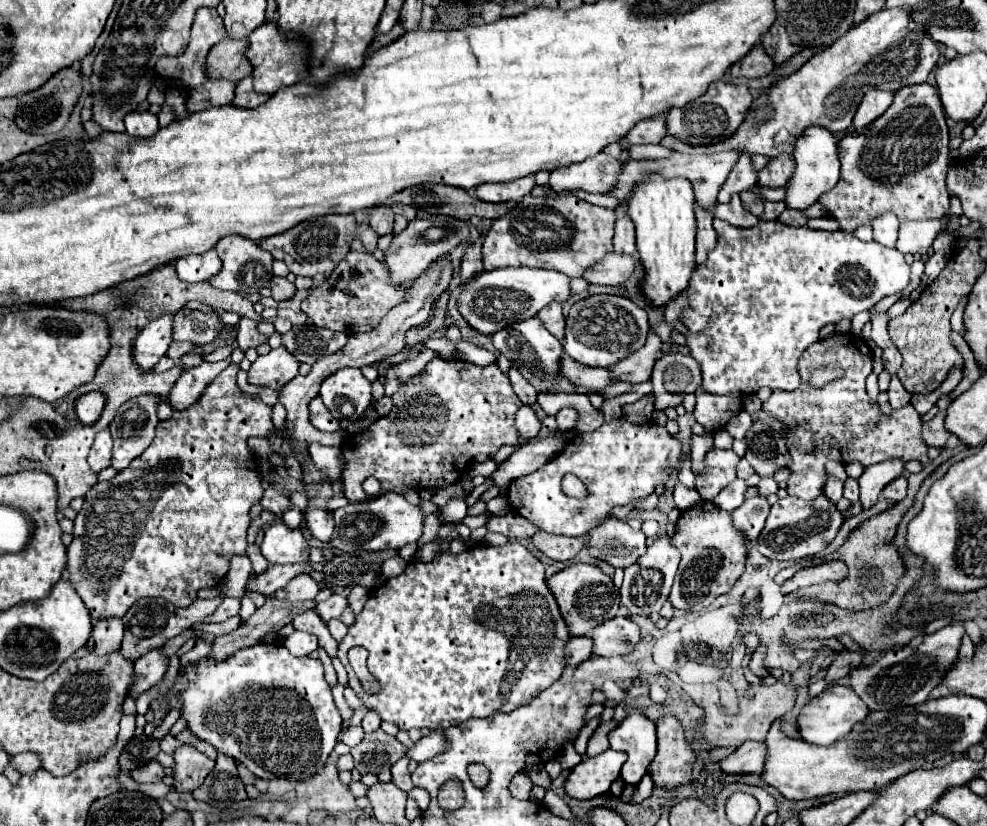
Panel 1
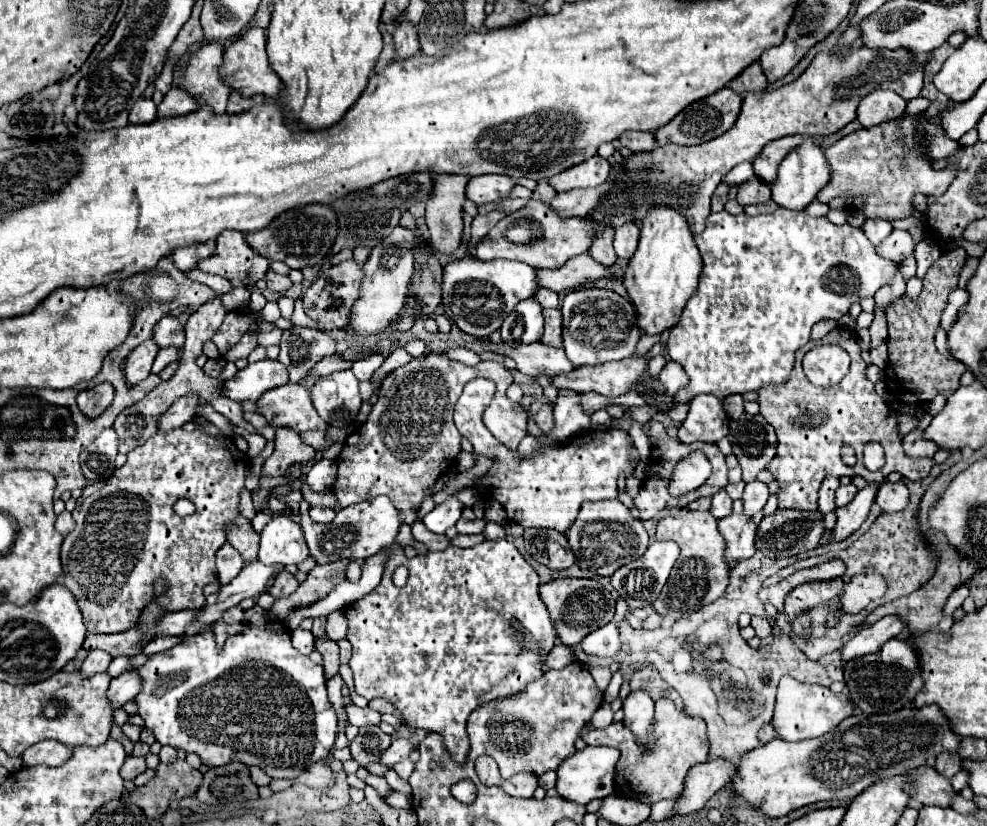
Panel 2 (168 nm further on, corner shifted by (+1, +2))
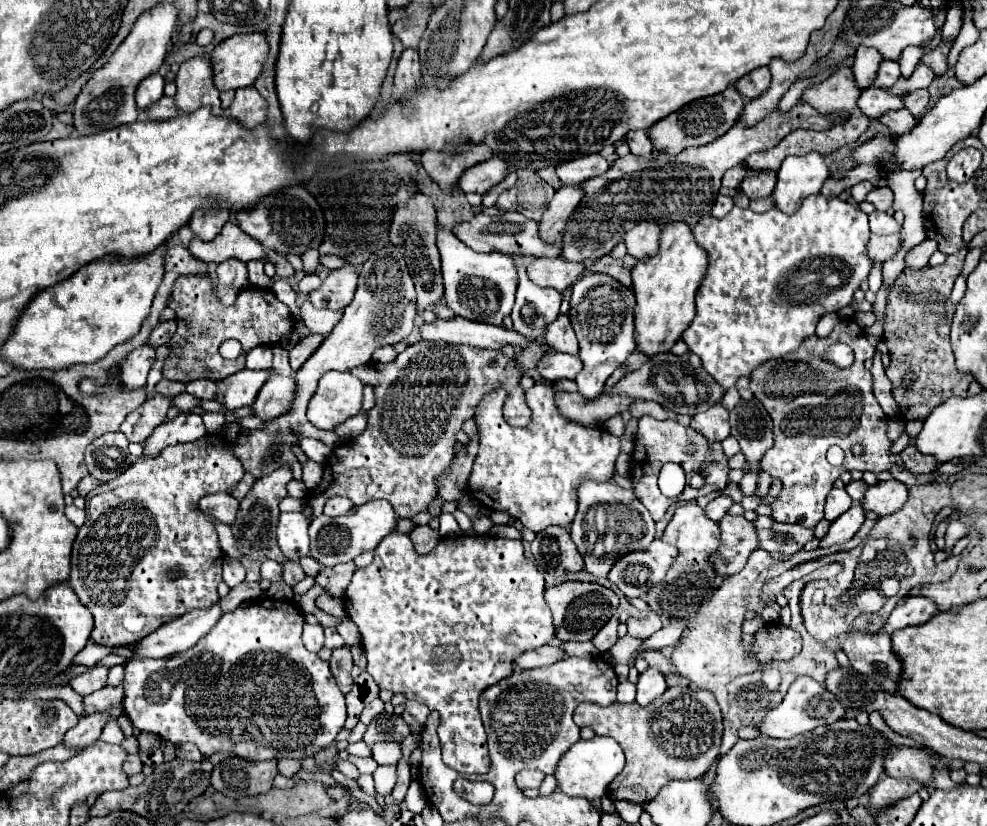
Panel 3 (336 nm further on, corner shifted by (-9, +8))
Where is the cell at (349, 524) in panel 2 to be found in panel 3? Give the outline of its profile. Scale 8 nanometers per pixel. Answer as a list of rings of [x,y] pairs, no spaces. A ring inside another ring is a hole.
[[[372,500],[364,506],[354,506],[344,516],[316,516],[310,522],[310,554],[316,558],[322,566],[334,566],[340,562],[352,562],[358,554],[374,550],[384,536],[394,532],[396,528],[396,512],[392,504],[386,500]]]

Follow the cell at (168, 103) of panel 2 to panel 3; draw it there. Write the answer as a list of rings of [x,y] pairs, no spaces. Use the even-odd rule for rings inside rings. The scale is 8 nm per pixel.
[[[162,96],[156,104],[152,104],[152,108],[148,108],[150,120],[168,120],[168,118],[174,118],[178,114],[180,114],[180,110],[178,110],[172,96]]]

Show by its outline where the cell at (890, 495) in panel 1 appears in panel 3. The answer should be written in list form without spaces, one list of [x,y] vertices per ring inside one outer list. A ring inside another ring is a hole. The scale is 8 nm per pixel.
[[[886,480],[886,482],[878,482],[876,486],[870,486],[862,506],[866,508],[866,512],[876,512],[878,516],[888,516],[898,512],[908,500],[908,486],[898,482],[898,480]]]

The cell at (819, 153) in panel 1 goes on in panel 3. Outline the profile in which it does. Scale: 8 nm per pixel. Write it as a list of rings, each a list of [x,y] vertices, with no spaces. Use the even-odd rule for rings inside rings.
[[[816,152],[804,156],[788,156],[778,172],[778,182],[772,192],[776,208],[786,214],[794,214],[802,200],[820,194],[820,188],[828,180],[828,166]]]

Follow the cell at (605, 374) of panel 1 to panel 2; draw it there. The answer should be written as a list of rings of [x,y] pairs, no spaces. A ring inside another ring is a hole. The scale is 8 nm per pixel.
[[[488,338],[482,340],[484,348],[500,356],[510,356],[516,362],[516,368],[526,376],[560,376],[568,374],[574,366],[564,354],[564,348],[552,348],[542,342],[510,346],[506,342],[494,344]]]

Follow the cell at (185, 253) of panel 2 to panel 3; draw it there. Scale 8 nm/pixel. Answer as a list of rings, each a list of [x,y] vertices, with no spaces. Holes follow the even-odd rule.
[[[226,208],[216,210],[216,212],[214,210],[212,212],[200,212],[198,210],[198,212],[192,214],[192,220],[190,220],[188,226],[192,228],[196,238],[200,238],[202,242],[210,242],[222,232],[228,218],[230,218],[230,212]]]

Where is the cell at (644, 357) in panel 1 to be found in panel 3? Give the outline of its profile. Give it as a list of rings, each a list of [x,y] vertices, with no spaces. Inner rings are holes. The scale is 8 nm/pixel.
[[[546,352],[538,364],[538,372],[544,380],[548,382],[556,382],[560,378],[568,378],[574,380],[578,372],[582,372],[582,362],[578,360],[578,356],[570,356],[570,354],[562,354],[562,352]]]

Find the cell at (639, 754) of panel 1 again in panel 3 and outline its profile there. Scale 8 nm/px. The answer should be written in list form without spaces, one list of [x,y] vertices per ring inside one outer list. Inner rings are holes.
[[[648,668],[646,672],[640,674],[636,688],[638,688],[636,702],[642,708],[646,708],[648,704],[652,704],[652,700],[656,700],[656,698],[660,698],[660,694],[664,694],[666,682],[664,682],[664,676],[656,668]]]

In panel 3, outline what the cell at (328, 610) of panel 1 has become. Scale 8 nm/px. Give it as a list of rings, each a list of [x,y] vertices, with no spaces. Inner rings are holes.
[[[324,628],[324,634],[326,634],[326,644],[324,644],[326,648],[334,650],[334,648],[344,646],[344,640],[342,640],[342,636],[338,634],[336,628]]]

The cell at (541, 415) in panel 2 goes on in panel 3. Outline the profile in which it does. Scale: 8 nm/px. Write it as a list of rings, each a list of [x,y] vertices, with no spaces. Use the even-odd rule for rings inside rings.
[[[556,390],[554,400],[556,400],[556,408],[560,410],[560,414],[566,420],[572,420],[576,424],[584,424],[590,428],[602,426],[614,414],[626,414],[628,406],[632,402],[632,398],[608,396],[608,394],[602,394],[596,400],[588,402],[576,392],[568,394],[568,392],[560,392],[560,390]]]

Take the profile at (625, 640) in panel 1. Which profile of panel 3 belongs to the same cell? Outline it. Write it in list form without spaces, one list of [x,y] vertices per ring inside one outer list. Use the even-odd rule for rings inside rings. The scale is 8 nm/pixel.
[[[612,618],[608,620],[608,624],[592,638],[594,646],[600,650],[600,652],[608,652],[612,648],[612,644],[618,640],[618,618]]]

